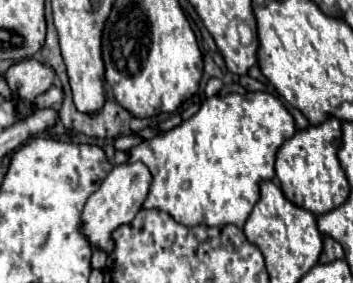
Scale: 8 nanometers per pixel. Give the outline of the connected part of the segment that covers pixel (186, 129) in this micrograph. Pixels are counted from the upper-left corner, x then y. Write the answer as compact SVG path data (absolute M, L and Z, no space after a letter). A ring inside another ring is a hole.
M266 91L214 95L204 101L200 111L176 129L158 135L130 149L128 161L142 161L152 173L152 185L144 201L146 209L162 209L186 227L194 225L236 225L244 227L254 203L260 197L258 183L272 179L278 147L296 133L296 123L286 103Z

